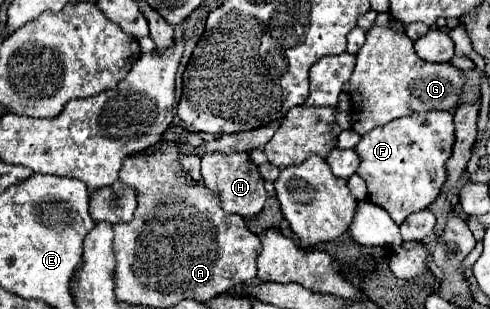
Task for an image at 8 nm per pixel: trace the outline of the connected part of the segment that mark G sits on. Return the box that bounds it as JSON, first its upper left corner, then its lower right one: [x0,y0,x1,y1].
[350,22,466,134]

